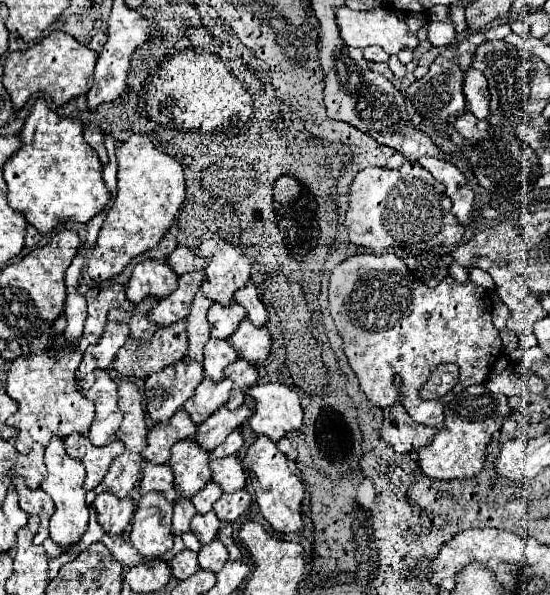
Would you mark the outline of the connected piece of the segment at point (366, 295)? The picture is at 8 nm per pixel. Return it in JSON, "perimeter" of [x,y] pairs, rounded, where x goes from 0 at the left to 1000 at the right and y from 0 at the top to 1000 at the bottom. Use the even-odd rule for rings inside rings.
{"perimeter":[[[709,422],[640,429],[607,449],[596,482],[596,509],[607,546],[622,566],[622,587],[655,640],[655,654],[673,671],[673,677],[695,691],[705,691],[705,684],[727,677],[756,711],[775,718],[804,721],[811,677],[822,674],[840,654],[876,644],[913,593],[909,556],[895,546],[895,503],[884,486],[865,482],[855,472],[829,476],[822,466],[811,466],[804,476],[796,476],[796,482],[782,486],[753,469],[735,439]],[[804,610],[829,610],[836,617],[833,647],[822,654],[822,661],[796,674],[764,671],[764,654]],[[720,630],[731,637],[727,650],[716,647]]]}

